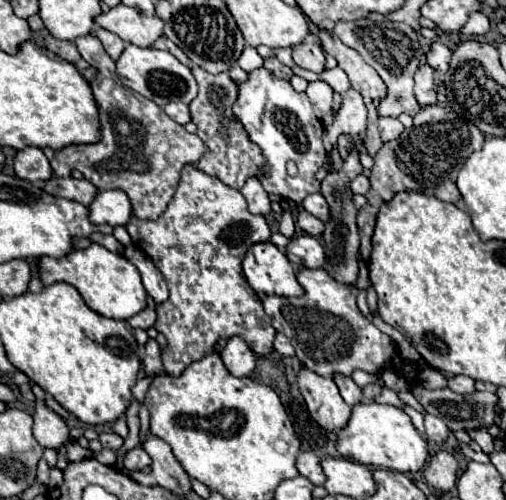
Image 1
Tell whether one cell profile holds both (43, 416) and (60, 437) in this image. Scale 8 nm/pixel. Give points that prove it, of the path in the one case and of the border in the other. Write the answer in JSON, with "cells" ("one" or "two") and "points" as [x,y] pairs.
{"cells":"one","points":[[53,422]]}

